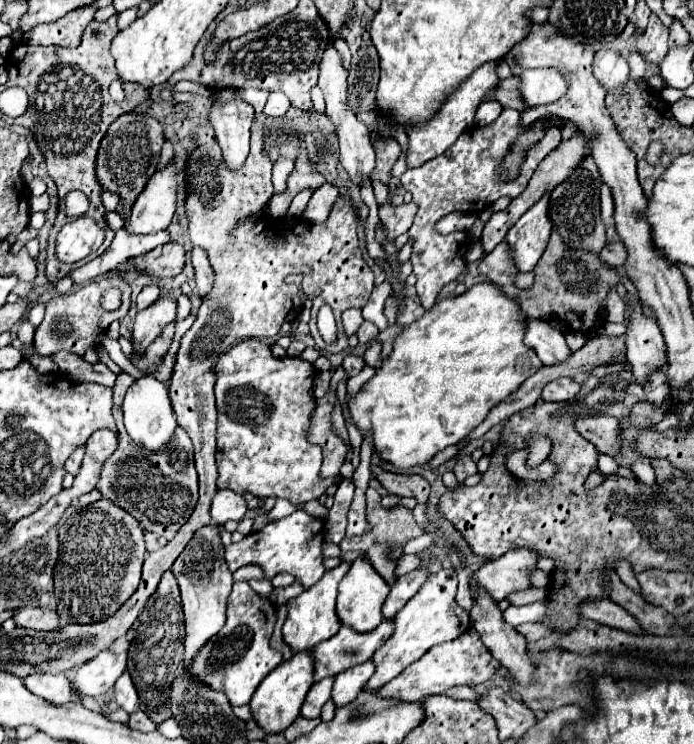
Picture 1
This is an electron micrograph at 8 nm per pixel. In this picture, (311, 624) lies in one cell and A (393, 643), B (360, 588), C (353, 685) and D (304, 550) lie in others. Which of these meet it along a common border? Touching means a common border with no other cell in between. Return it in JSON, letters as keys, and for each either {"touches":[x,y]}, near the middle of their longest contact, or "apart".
{"A":"apart","B":{"touches":[337,594]},"C":"apart","D":{"touches":[316,581]}}

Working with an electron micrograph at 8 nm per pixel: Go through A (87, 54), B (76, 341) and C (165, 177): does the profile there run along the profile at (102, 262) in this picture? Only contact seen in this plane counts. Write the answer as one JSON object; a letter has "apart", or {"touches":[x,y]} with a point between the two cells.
{"A":{"touches":[72,269]},"B":{"touches":[91,280]},"C":{"touches":[143,234]}}

